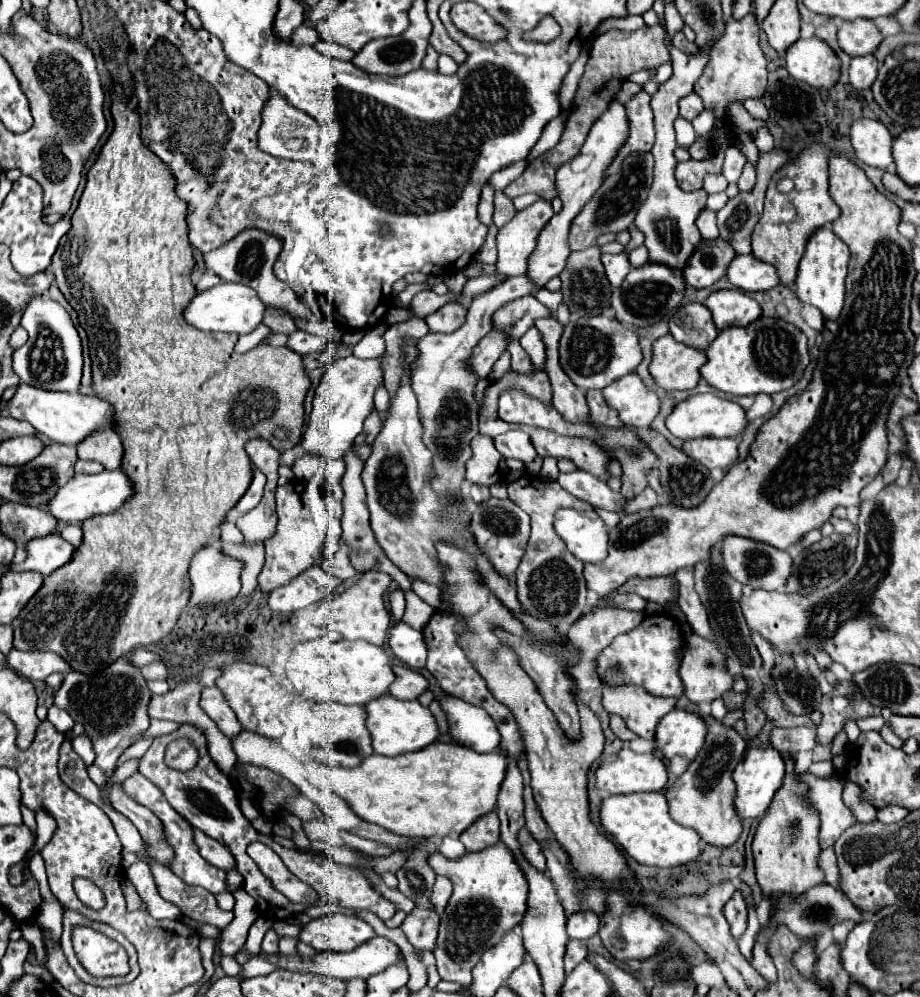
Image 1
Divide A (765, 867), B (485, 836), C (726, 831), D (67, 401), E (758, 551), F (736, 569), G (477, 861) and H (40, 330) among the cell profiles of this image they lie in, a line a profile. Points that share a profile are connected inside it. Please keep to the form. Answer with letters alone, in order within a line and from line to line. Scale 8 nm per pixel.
A
B
C
D
E F
G
H

